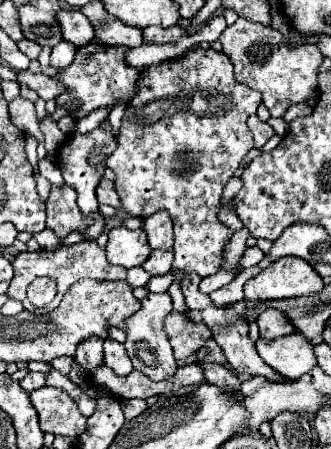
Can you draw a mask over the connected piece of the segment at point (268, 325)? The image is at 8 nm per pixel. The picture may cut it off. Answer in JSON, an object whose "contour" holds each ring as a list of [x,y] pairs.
{"contour":[[[268,308],[266,312],[262,312],[256,324],[260,328],[260,338],[266,338],[266,340],[276,340],[280,336],[288,336],[296,332],[292,324],[286,320],[286,316],[274,308]]]}

